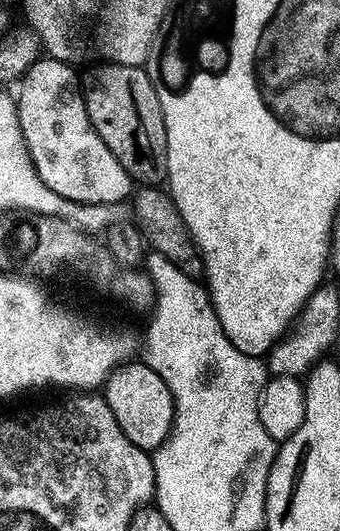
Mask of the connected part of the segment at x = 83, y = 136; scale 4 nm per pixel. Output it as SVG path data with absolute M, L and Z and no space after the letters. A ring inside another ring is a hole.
M39 56L22 75L20 85L17 87L19 90L16 91L16 101L24 144L27 146L31 162L40 180L60 197L86 204L112 206L125 203L125 198L127 197L127 201L132 194L130 173L123 168L120 160L116 160L116 156L112 156L112 152L108 152L108 144L104 144L96 128L92 128L92 120L88 120L88 108L84 104L80 74L79 71L74 70L77 69L69 62L61 62L49 56Z

